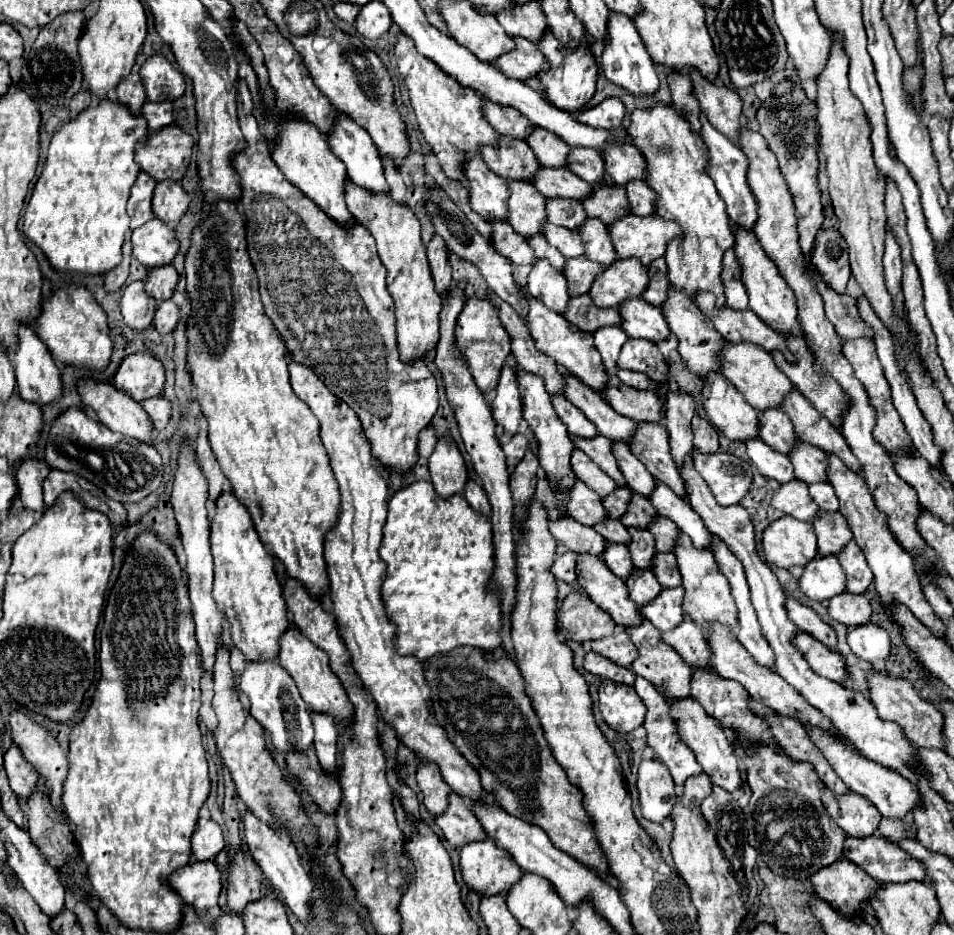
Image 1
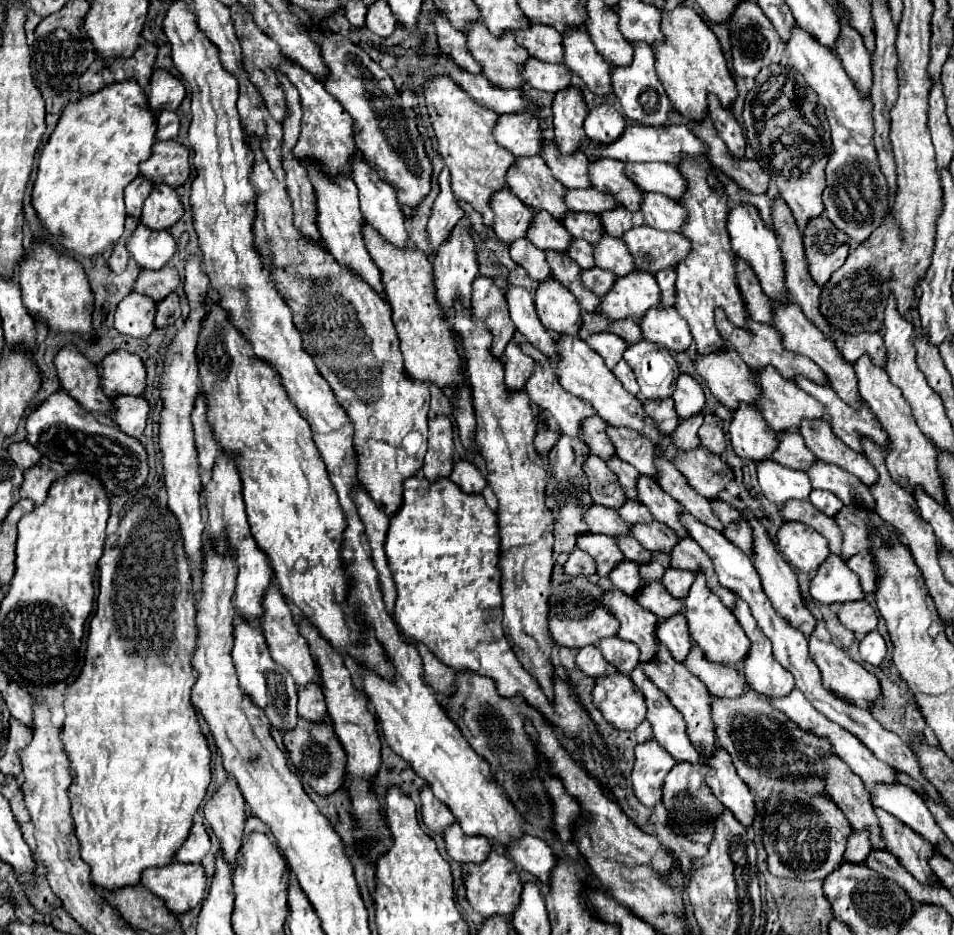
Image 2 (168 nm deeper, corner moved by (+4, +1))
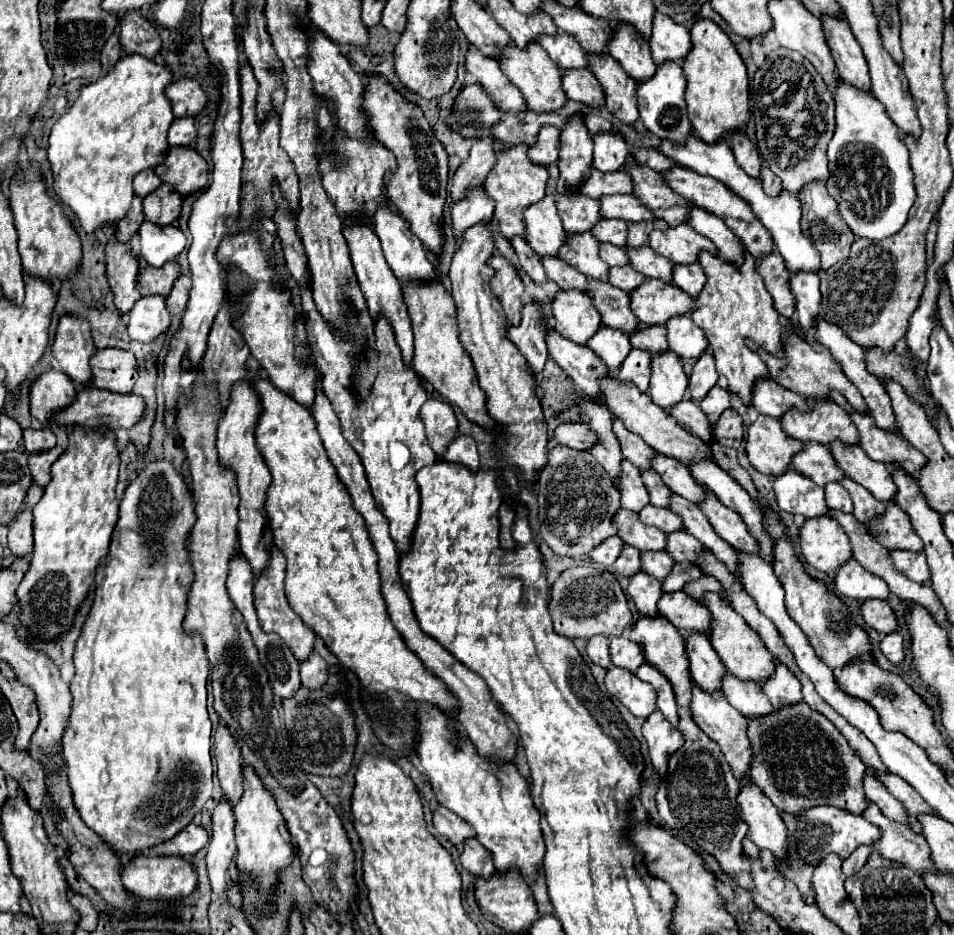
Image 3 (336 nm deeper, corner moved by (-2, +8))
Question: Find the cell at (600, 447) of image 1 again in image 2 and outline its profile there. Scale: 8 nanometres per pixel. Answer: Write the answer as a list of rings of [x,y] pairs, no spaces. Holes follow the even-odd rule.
[[[612,455],[606,465],[610,467],[610,471],[614,471],[614,475],[618,477],[624,493],[630,499],[638,499],[636,497],[636,479],[638,479],[638,471],[634,467],[630,467],[626,461],[622,461],[618,455]]]

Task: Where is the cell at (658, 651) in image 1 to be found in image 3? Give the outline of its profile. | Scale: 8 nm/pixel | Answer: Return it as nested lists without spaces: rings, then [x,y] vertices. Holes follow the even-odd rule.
[[[698,686],[692,690],[692,704],[690,704],[692,716],[696,720],[696,724],[706,732],[708,738],[712,738],[714,742],[718,742],[726,762],[730,764],[734,776],[738,780],[750,776],[750,764],[752,764],[752,748],[750,748],[750,740],[746,734],[748,728],[748,720],[734,708],[728,704],[728,700],[722,696],[718,700],[714,700],[712,696],[708,696],[706,692],[702,692]]]

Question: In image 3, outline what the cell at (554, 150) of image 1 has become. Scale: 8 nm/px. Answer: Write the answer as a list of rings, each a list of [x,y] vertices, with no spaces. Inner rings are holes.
[[[592,168],[590,178],[582,184],[580,192],[594,200],[600,200],[600,196],[610,196],[610,194],[632,194],[632,178],[624,170],[602,174],[596,168]]]

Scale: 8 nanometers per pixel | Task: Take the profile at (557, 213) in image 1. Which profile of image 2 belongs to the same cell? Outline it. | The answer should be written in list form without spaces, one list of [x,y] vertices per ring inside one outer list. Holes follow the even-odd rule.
[[[570,211],[570,215],[560,219],[560,223],[566,227],[566,231],[572,237],[580,237],[580,239],[586,239],[590,243],[596,243],[600,239],[600,235],[602,235],[602,225],[600,225],[596,215]]]

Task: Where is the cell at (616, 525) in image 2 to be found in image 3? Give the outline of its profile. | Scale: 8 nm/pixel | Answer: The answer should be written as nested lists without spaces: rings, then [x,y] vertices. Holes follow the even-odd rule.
[[[620,510],[612,520],[618,526],[618,536],[642,552],[662,552],[666,532],[656,526],[646,526],[640,522],[636,512]]]

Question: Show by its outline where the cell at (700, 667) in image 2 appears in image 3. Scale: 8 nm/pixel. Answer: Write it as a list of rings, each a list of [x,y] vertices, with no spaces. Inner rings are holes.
[[[734,676],[724,678],[724,694],[728,702],[740,710],[748,720],[762,718],[766,714],[774,712],[774,706],[770,704],[768,696],[764,696],[762,688],[756,682],[744,682]]]

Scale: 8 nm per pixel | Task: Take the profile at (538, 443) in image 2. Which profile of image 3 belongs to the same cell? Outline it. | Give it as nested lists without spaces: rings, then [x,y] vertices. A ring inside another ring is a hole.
[[[560,424],[554,432],[554,442],[578,450],[590,450],[598,442],[598,436],[596,432],[588,430],[586,424]]]

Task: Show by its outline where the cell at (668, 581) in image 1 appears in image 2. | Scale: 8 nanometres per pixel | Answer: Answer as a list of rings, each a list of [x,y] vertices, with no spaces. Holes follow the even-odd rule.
[[[668,567],[664,577],[660,579],[660,583],[670,591],[672,597],[686,597],[688,595],[688,589],[694,581],[694,573],[692,571],[686,571],[686,569],[676,569],[676,567]]]

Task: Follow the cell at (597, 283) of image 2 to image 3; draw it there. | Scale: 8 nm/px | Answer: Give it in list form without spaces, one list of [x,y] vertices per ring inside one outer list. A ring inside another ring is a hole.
[[[616,266],[616,268],[610,268],[610,284],[624,290],[624,292],[632,292],[636,290],[642,282],[646,280],[644,274],[636,272],[632,266]]]

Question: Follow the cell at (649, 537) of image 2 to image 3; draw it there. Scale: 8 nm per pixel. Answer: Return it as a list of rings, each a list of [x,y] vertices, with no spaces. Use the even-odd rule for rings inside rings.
[[[674,532],[668,536],[668,554],[676,560],[676,562],[690,562],[694,566],[696,564],[696,552],[700,552],[700,548],[704,548],[704,544],[700,544],[692,534],[688,532]]]

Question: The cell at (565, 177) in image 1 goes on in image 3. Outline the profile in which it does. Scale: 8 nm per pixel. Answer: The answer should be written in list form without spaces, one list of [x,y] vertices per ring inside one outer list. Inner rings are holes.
[[[604,196],[600,198],[604,218],[622,218],[626,222],[644,222],[654,220],[650,208],[646,208],[636,196]]]

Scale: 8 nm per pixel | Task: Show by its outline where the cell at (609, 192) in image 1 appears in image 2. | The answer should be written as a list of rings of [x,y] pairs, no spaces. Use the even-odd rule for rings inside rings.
[[[618,205],[614,207],[614,211],[606,211],[606,215],[598,215],[602,219],[602,227],[614,235],[614,237],[622,237],[622,233],[634,225],[642,225],[644,223],[644,215],[640,211],[626,211],[626,207]]]

